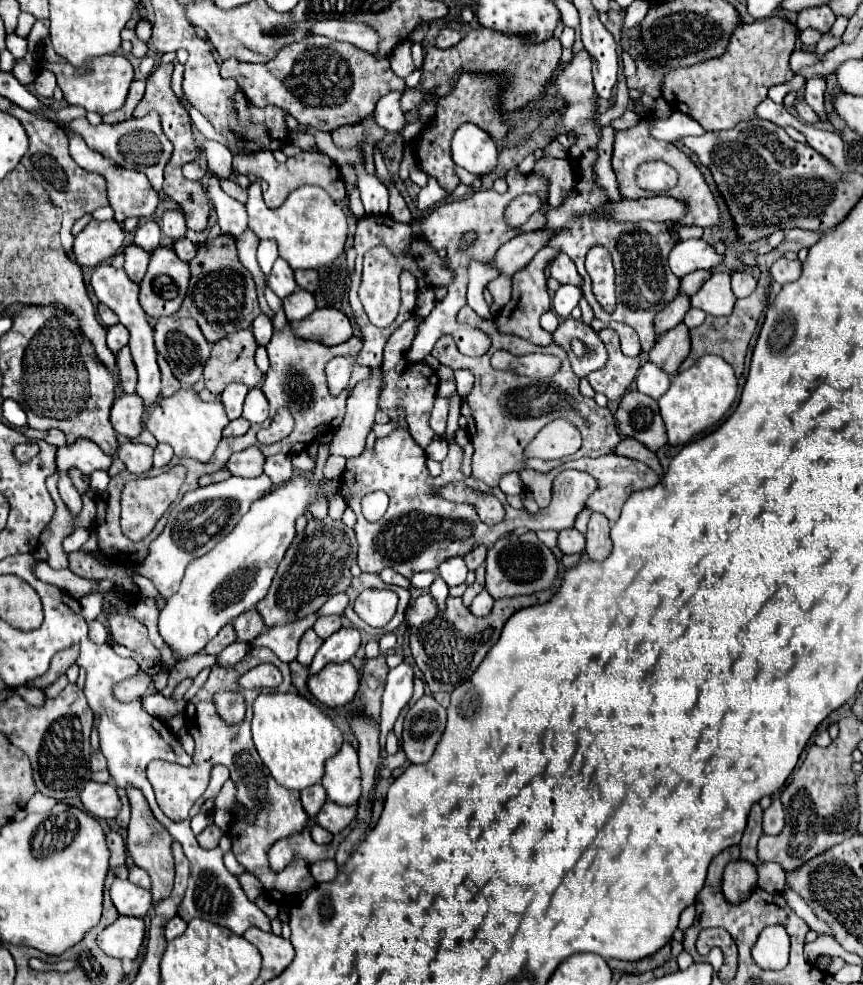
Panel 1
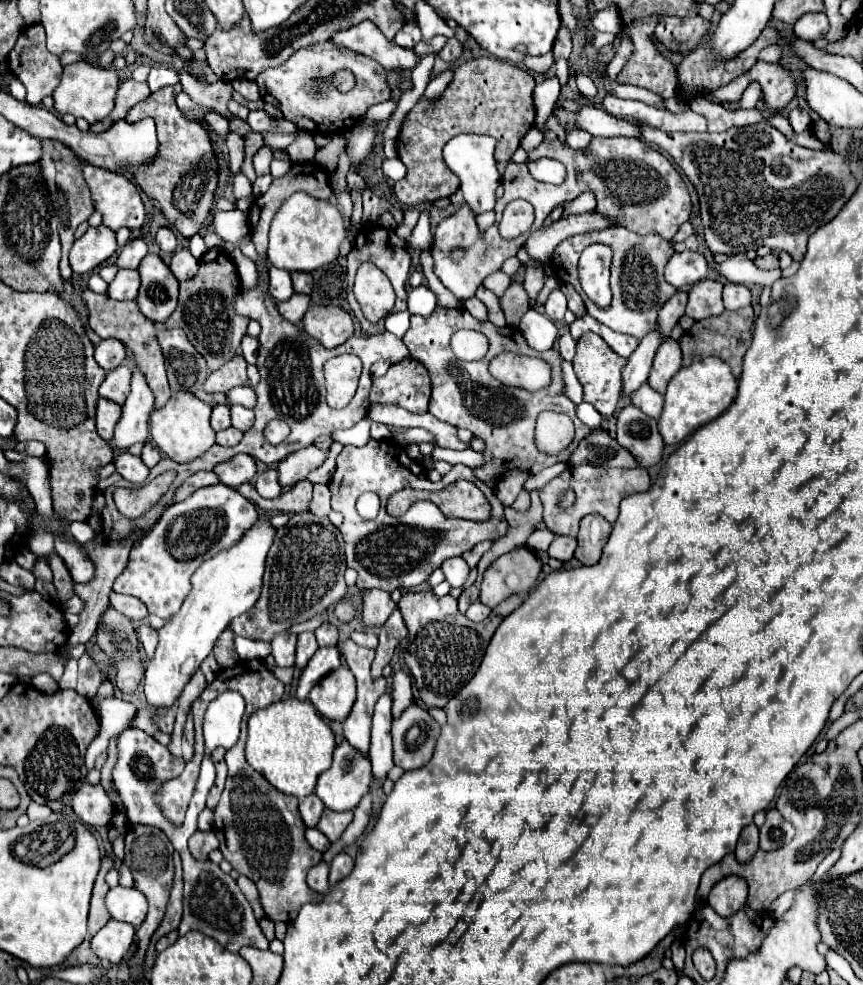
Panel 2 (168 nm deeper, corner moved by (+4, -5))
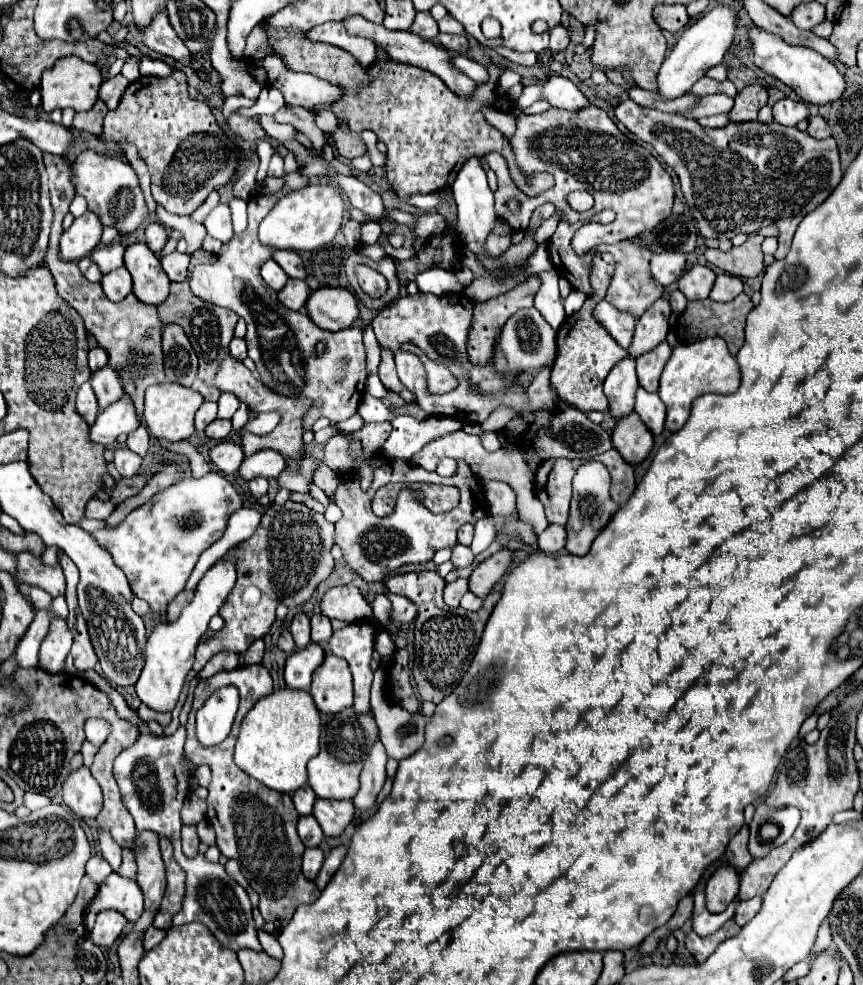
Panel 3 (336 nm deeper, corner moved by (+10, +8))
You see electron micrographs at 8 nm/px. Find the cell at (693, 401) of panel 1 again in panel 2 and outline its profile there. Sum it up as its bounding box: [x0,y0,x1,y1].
[659,357,737,445]

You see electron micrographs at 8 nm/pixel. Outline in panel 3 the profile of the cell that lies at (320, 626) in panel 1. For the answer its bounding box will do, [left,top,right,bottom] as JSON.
[311,614,333,644]

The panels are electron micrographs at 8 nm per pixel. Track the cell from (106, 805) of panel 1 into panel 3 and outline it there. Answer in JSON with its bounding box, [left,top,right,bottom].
[63,766,103,818]

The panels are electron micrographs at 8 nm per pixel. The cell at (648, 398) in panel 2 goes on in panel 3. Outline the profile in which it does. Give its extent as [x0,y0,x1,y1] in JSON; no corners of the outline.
[635,388,665,436]

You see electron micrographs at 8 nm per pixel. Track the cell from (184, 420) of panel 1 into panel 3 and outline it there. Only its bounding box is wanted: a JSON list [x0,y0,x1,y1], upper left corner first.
[143,384,203,442]

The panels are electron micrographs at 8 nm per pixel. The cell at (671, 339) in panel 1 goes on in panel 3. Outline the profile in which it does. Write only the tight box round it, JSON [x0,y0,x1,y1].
[635,342,671,392]

